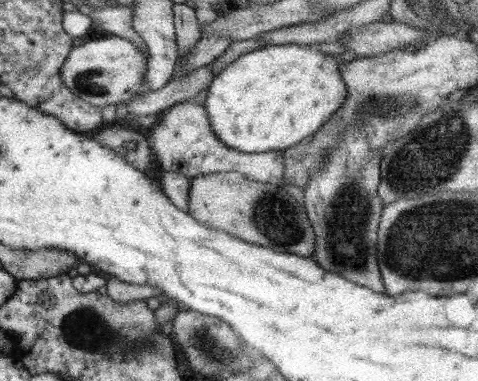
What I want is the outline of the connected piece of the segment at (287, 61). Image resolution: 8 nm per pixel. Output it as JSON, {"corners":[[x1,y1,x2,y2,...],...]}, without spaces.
{"corners":[[286,44,286,45,267,45,263,48,257,48,249,53,243,54,238,59,229,63,210,83,207,97,204,101,204,108,208,114,208,123,212,126,212,130,216,132,216,136,230,148,244,153,266,153,268,151,280,151,300,144,302,140,310,139,322,124,326,123,344,103,346,95,348,95,348,86,346,82,340,78,340,57,334,54,324,54,322,50,318,50,312,46]]}

